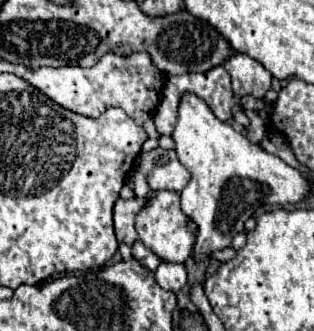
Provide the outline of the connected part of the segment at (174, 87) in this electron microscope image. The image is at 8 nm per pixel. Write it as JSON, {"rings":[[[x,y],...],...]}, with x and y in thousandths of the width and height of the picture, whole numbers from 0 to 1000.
{"rings":[[[691,196],[691,202],[672,202],[666,215],[653,221],[589,221],[589,227],[557,227],[557,233],[538,233],[525,269],[519,269],[519,293],[513,293],[513,311],[494,335],[494,378],[500,378],[500,396],[513,408],[545,408],[551,390],[557,390],[557,335],[570,323],[570,305],[576,305],[576,287],[589,281],[615,281],[627,287],[634,299],[646,299],[659,311],[659,323],[678,335],[678,347],[697,360],[697,366],[723,366],[736,360],[742,347],[742,323],[755,317],[755,293],[736,269],[736,233],[723,221],[723,208],[710,196]]]}

